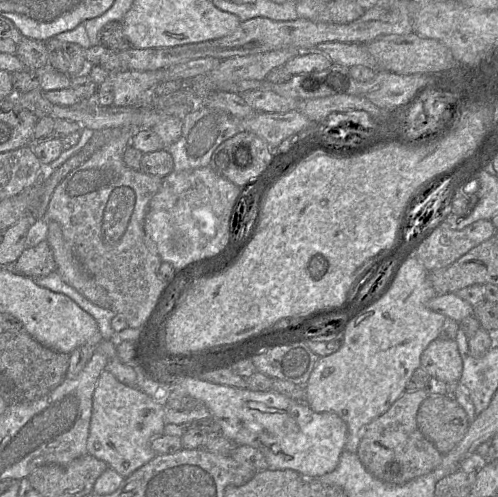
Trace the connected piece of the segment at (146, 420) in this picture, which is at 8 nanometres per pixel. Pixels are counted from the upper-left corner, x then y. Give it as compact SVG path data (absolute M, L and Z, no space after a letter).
M104 370L93 394L87 453L127 478L156 456L151 441L163 434L165 425L165 409L161 401L156 401L137 387L123 384Z

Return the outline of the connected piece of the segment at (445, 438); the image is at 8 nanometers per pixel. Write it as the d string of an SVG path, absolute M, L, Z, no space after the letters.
M431 394L419 406L416 422L423 436L445 455L465 436L470 421L449 395Z

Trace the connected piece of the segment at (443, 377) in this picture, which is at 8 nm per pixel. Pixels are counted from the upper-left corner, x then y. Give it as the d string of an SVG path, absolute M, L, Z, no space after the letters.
M433 340L421 355L421 367L429 377L446 384L459 382L463 372L463 361L456 340Z

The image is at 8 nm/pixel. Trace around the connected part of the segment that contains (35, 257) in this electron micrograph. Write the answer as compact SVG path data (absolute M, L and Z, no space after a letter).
M44 240L35 247L25 248L12 267L16 272L30 278L44 277L56 271L48 241Z

